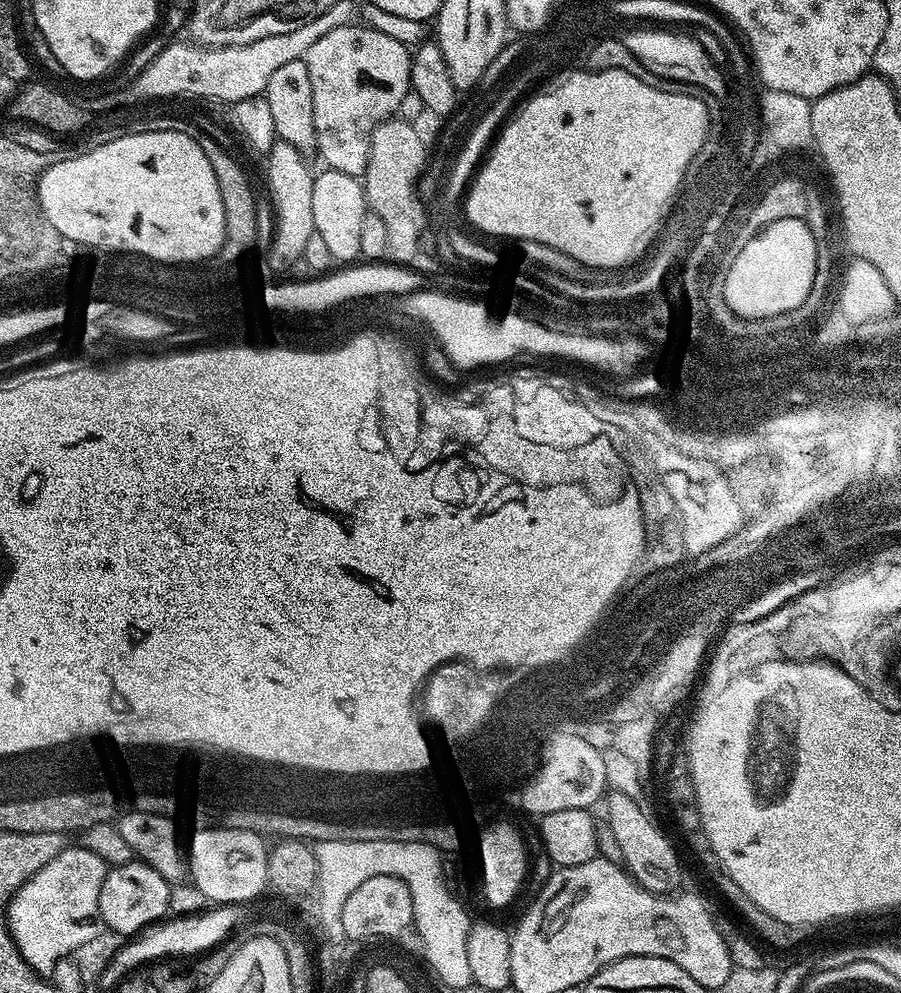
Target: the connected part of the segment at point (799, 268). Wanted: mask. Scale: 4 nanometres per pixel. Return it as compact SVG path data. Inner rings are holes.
M792 216L773 219L754 237L753 244L744 248L744 256L736 259L736 268L728 276L728 300L746 318L766 318L772 312L794 311L806 302L815 272L815 240L805 221Z

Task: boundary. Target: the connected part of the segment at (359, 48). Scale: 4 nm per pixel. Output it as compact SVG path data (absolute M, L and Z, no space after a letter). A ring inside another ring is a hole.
M361 22L338 26L319 38L303 56L306 70L310 70L310 86L314 90L315 151L325 160L328 168L342 174L363 177L368 165L372 131L384 120L391 120L399 113L400 103L412 87L412 52L409 45L382 34Z

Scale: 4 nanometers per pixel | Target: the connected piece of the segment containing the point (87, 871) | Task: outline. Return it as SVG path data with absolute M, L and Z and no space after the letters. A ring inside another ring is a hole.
M81 846L61 847L60 853L46 862L8 901L8 932L21 958L33 972L51 973L57 960L71 957L102 932L98 898L106 865L104 860Z

